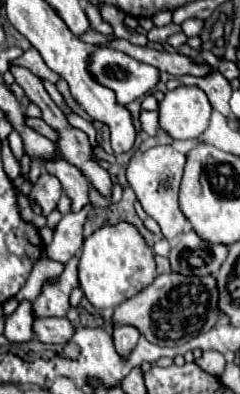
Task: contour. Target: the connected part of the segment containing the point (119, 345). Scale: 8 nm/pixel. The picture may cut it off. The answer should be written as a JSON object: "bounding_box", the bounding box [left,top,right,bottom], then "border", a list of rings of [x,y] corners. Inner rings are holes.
{"bounding_box":[113,326,141,360],"border":[[[113,326],[113,344],[115,344],[115,350],[119,352],[119,356],[123,356],[123,360],[127,360],[127,356],[135,348],[139,336],[141,334],[139,334],[137,328],[131,328],[131,326]]]}

